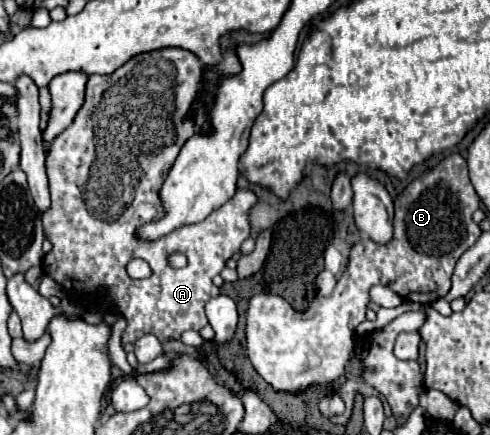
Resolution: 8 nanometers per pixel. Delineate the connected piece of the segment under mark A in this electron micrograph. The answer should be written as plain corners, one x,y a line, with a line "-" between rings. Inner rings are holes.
166,47
166,49
156,49
156,51
140,53
140,55
132,57
130,61
126,61
122,67
118,67
112,75
90,75
88,85
86,85
86,101
84,101
80,113
76,115
74,123
54,139
54,143
52,143
50,151
48,151
48,157
46,157
46,169
48,169
48,179
50,179
52,205
50,205
48,213
42,215
42,221
44,221
44,233
46,233
46,237
50,239
50,243
52,243
54,247
52,247
52,251
48,253
48,257
44,255
42,269
44,269
44,273
46,273
48,277
52,277
52,279
66,291
66,295
68,295
74,303
80,305
80,303
84,303
88,297
92,297
92,299
98,299
98,301
102,303
102,307
114,307
114,309
126,319
126,323
128,323
126,329
124,329
124,333
122,333
122,343
124,343
124,345
126,345
126,343
134,343
136,339
140,339
140,337
146,335
146,333
156,335
160,341
180,339
180,335
182,335
184,331
188,331
188,329
200,331
204,325
208,325
208,319
206,319
206,313
204,313
204,305
206,305
208,299
212,299
212,297
216,297
216,295
220,293
218,287
212,283
212,277
218,275
218,273
224,269
226,259
230,259
234,253
238,253
242,241
250,235
248,211
250,211
250,207
256,203
256,195
254,195
250,189
240,189
240,191
236,191
236,195
234,195
226,205
222,205
220,209
212,211
204,221
200,221
200,223
196,223
196,225
184,225
184,227
172,231
170,235
166,235
166,237
162,237
160,241
154,241
154,243
140,241
140,239
134,237
134,229
136,229
138,225
143,225
156,219
158,210
155,207
156,205
160,205
160,199
158,199
160,185
164,183
164,177
168,175
168,169
170,169
172,163
176,161
178,151
182,149
182,145
184,145
184,143
194,135
194,131
196,131
194,121
186,119
186,113
188,113
188,109
190,109
192,101
196,99
196,93
198,93
200,89
202,89
202,63
200,63
200,59
198,59
192,51
178,49
178,47
-
172,79
184,79
186,89
184,89
184,87
178,87
178,83
172,81
-
174,251
186,253
186,257
188,257
188,267
184,267
184,269
172,269
172,267
168,265
166,259
168,259
168,255
174,253
-
134,257
144,259
144,261
152,267
152,277
136,281
136,279
132,279
132,277
126,273
126,263
128,263
130,259
134,259

